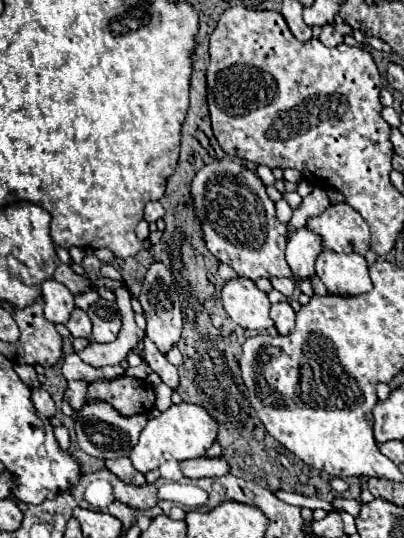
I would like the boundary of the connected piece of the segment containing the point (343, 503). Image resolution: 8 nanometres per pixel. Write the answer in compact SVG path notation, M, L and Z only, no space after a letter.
M336 499L336 501L332 501L334 503L334 507L338 507L338 509L344 509L344 511L348 511L350 515L358 515L360 513L360 501L358 499Z

